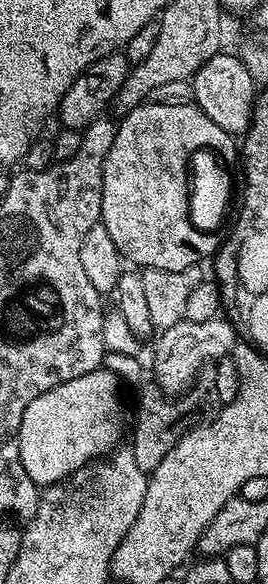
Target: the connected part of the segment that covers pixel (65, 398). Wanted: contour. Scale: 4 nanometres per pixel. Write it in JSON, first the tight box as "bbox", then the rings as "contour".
{"bbox":[19,367,121,487],"contour":[[[102,367],[87,375],[79,375],[79,379],[71,379],[43,395],[39,399],[31,399],[23,411],[23,419],[19,427],[19,459],[23,463],[23,471],[31,475],[31,479],[39,487],[55,485],[73,472],[82,469],[90,461],[108,454],[118,444],[121,437],[121,397],[117,394],[119,379],[114,373]]]}

